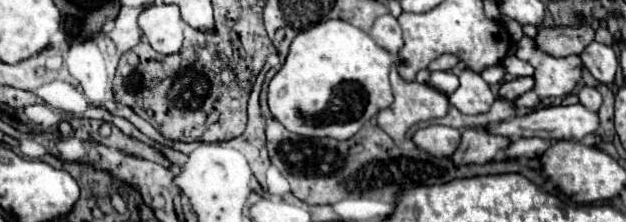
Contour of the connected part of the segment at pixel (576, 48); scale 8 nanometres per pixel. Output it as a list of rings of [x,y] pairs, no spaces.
[[[591,25],[579,27],[541,27],[535,41],[537,47],[553,57],[567,57],[571,53],[579,55],[595,37]]]

